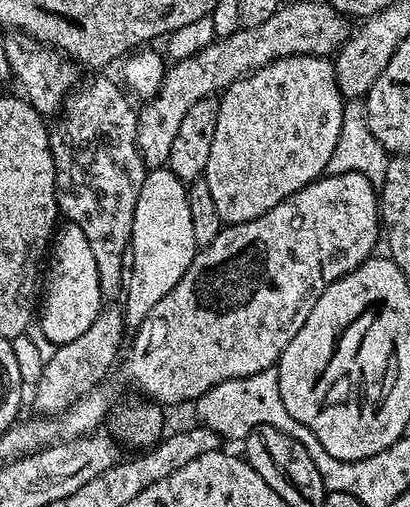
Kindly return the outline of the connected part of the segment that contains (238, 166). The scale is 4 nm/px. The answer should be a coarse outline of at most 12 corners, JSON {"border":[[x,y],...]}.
{"border":[[322,54],[222,91],[206,179],[224,224],[326,171],[345,99]]}

